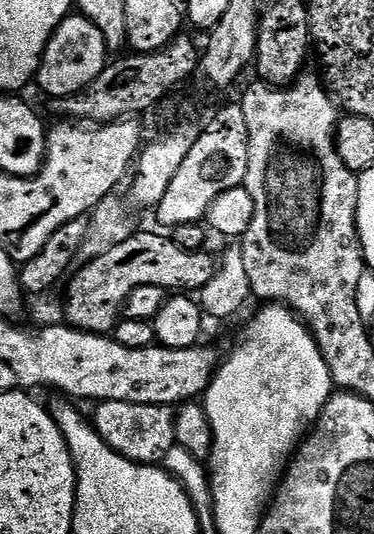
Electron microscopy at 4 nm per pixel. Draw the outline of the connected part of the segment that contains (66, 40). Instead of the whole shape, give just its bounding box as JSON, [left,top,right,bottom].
[36,16,108,99]

